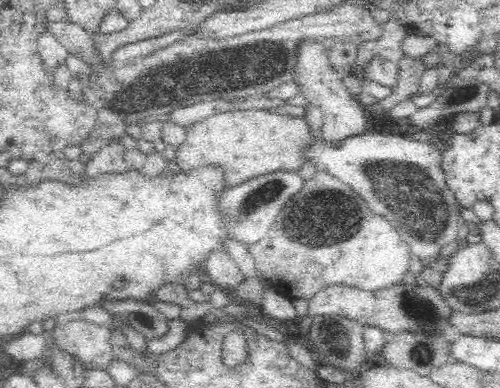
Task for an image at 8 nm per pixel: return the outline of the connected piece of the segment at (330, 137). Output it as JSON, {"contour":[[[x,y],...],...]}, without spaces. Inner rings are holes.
{"contour":[[[304,42],[301,45],[299,58],[295,67],[295,80],[300,86],[300,96],[307,104],[320,109],[322,117],[322,137],[324,142],[332,146],[347,139],[354,139],[364,135],[372,129],[370,116],[363,105],[353,98],[342,84],[342,73],[335,72],[328,64],[324,52],[316,42]]]}

